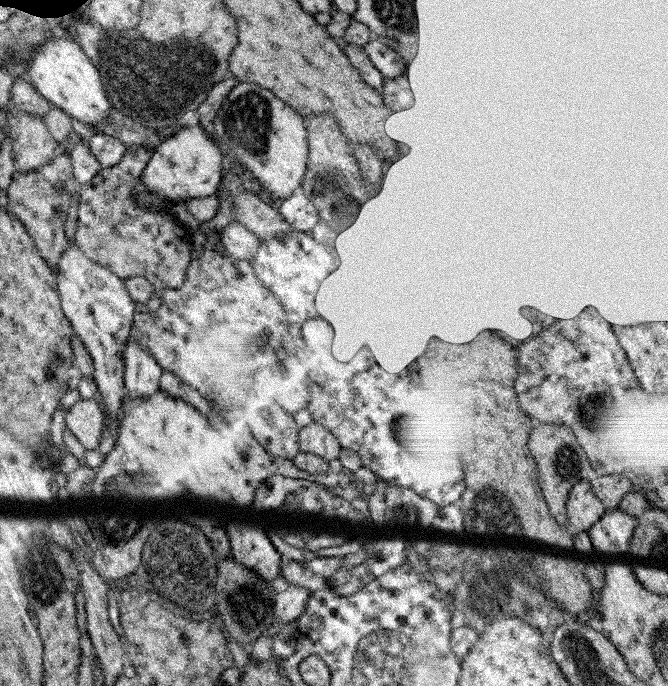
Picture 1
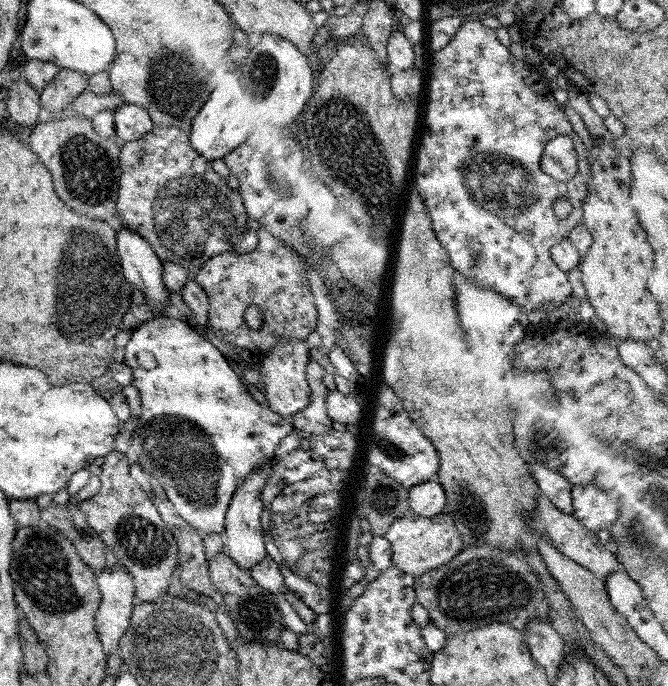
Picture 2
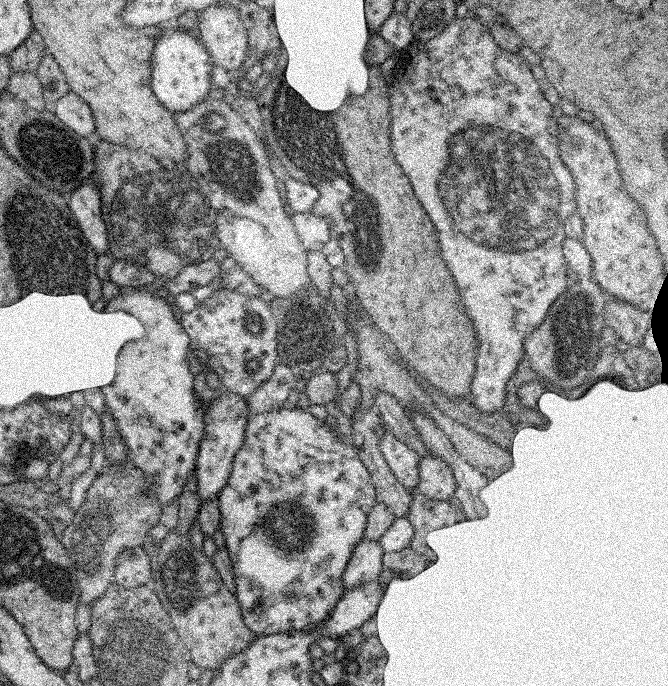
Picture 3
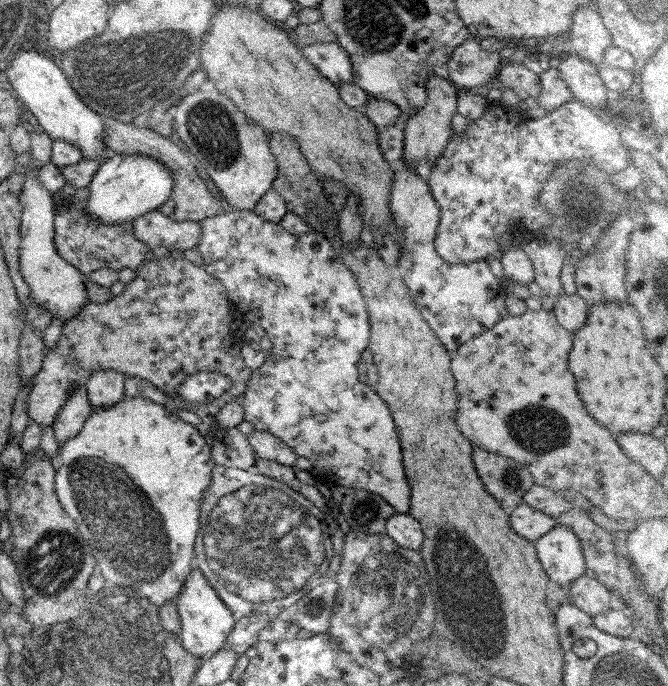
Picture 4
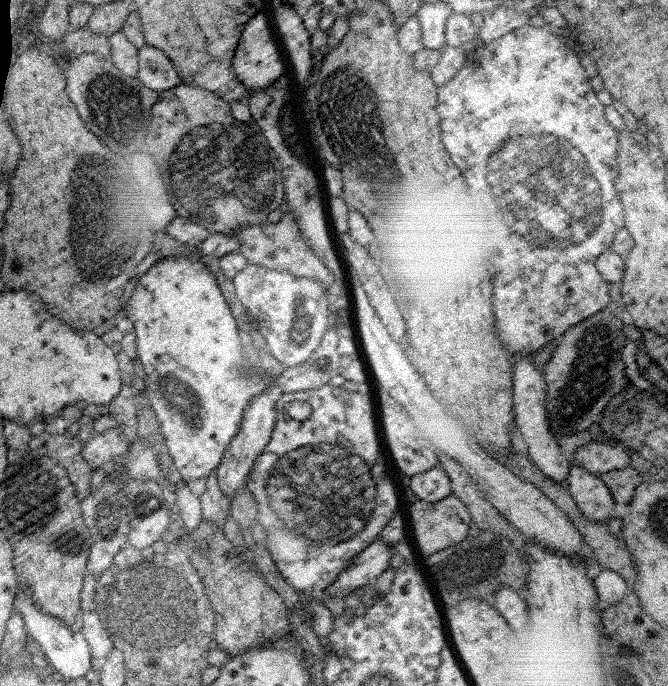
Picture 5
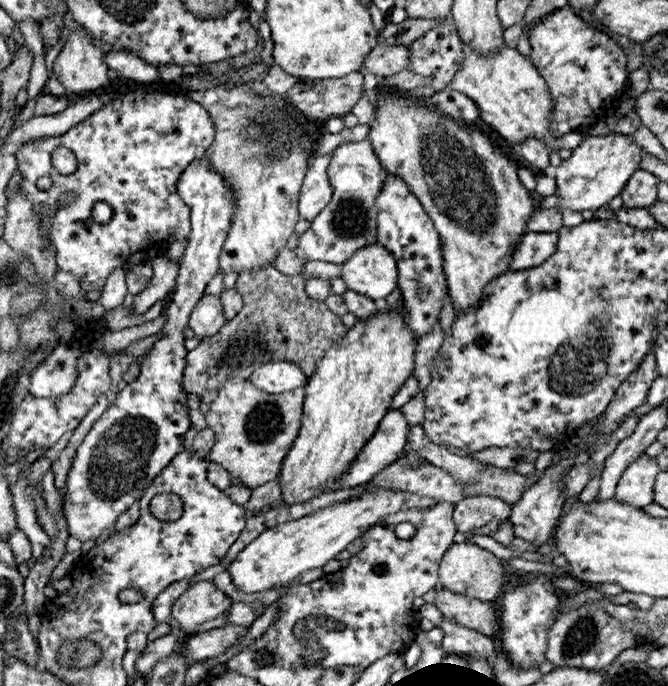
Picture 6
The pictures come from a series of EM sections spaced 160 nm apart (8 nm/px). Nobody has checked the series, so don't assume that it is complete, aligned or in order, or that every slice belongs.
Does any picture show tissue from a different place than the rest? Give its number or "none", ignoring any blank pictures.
6

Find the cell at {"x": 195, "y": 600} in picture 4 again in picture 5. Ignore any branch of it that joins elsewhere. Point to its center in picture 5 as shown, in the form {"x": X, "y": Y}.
{"x": 254, "y": 432}

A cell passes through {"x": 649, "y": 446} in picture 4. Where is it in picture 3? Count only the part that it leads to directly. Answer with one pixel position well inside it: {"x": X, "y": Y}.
{"x": 629, "y": 323}

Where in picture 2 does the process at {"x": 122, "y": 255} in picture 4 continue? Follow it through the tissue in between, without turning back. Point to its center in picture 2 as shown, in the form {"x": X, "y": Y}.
{"x": 164, "y": 154}

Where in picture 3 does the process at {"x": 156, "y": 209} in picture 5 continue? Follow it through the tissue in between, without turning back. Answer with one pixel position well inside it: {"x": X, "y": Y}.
{"x": 84, "y": 204}

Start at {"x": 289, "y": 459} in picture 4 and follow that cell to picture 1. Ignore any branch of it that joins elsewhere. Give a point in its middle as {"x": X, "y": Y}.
{"x": 314, "y": 439}

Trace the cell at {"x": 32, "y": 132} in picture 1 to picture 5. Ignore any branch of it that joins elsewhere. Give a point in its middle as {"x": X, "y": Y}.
{"x": 107, "y": 17}

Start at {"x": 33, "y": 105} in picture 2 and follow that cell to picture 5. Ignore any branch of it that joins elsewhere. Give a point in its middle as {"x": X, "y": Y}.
{"x": 52, "y": 21}

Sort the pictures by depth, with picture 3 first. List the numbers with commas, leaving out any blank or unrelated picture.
3, 5, 2, 1, 4

